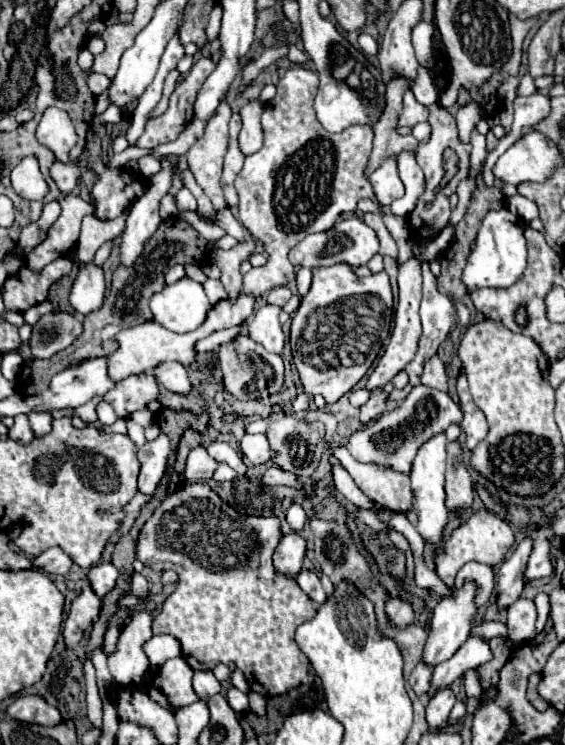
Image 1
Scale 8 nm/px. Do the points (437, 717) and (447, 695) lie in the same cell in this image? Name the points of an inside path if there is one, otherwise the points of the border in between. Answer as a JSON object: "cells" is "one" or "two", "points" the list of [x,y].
{"cells":"one","points":[[443,706]]}

